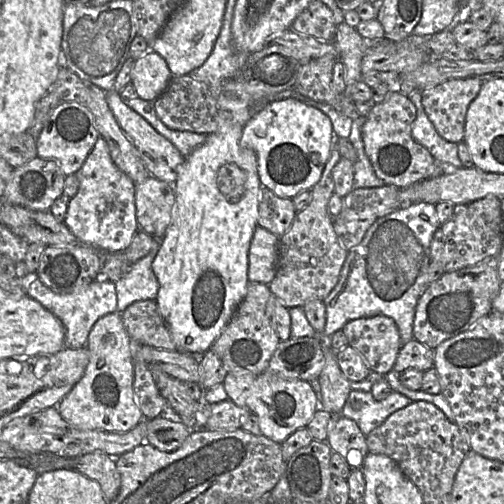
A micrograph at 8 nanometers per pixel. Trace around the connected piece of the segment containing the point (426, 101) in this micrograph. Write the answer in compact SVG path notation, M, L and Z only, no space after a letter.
M474 77L450 78L421 91L425 112L442 138L463 141L468 107L483 82Z

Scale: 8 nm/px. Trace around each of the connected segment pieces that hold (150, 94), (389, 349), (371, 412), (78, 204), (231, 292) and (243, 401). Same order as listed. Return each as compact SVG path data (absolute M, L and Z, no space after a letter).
M149 50L135 60L130 84L140 99L154 101L165 91L172 77L165 59Z
M384 315L358 318L343 328L349 346L357 350L371 371L383 376L393 370L401 348L396 322Z
M352 390L341 415L352 419L367 437L394 412L405 408L413 401L401 393L392 392L386 399L377 401L371 391Z
M100 136L76 173L79 189L69 200L65 225L82 242L102 251L124 251L139 230L135 207L135 183L111 159L108 145Z
M243 126L208 134L205 142L185 158L175 188L172 221L160 240L152 269L159 282L155 299L178 352L195 356L205 354L219 337L247 293L248 253L258 226L258 198L261 182L257 156L253 150L240 147Z
M269 372L260 375L227 373L222 385L230 401L256 415L262 435L279 444L282 444L296 430L306 428L318 410L316 393L308 381L282 378Z

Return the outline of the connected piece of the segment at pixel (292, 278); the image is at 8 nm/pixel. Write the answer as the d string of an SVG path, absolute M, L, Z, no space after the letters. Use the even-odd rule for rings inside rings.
M335 146L319 181L312 187L309 205L296 214L291 227L279 237L279 256L274 279L268 284L271 293L288 309L303 307L313 299L324 300L337 285L348 251L340 244L334 222L328 213L328 202L334 194L332 169L341 158Z

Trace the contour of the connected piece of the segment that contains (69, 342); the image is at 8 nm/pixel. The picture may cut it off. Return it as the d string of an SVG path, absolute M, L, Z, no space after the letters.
M35 274L22 278L26 281L26 294L53 313L65 329L65 348L79 349L86 346L88 335L94 324L103 316L117 312L115 282L93 281L69 294L55 293L45 286Z

